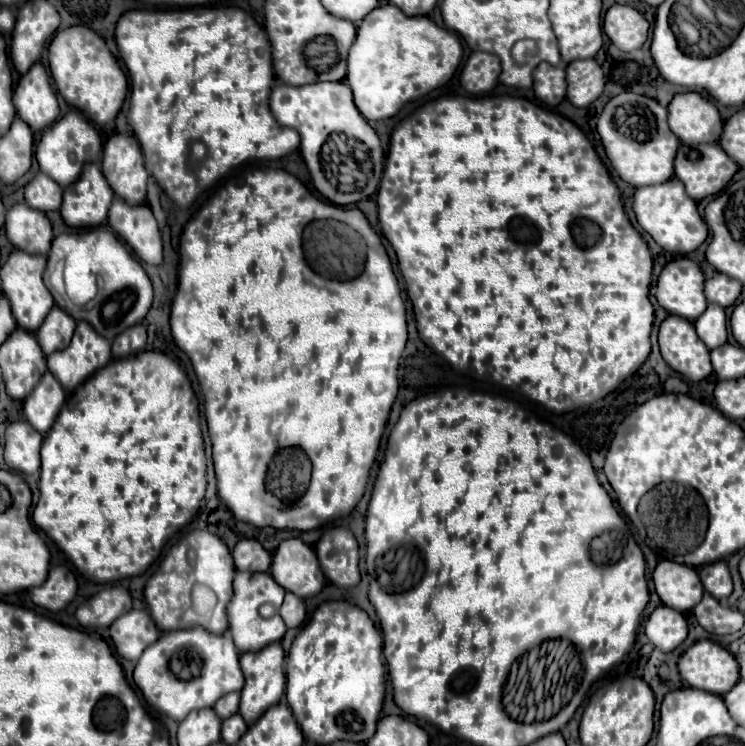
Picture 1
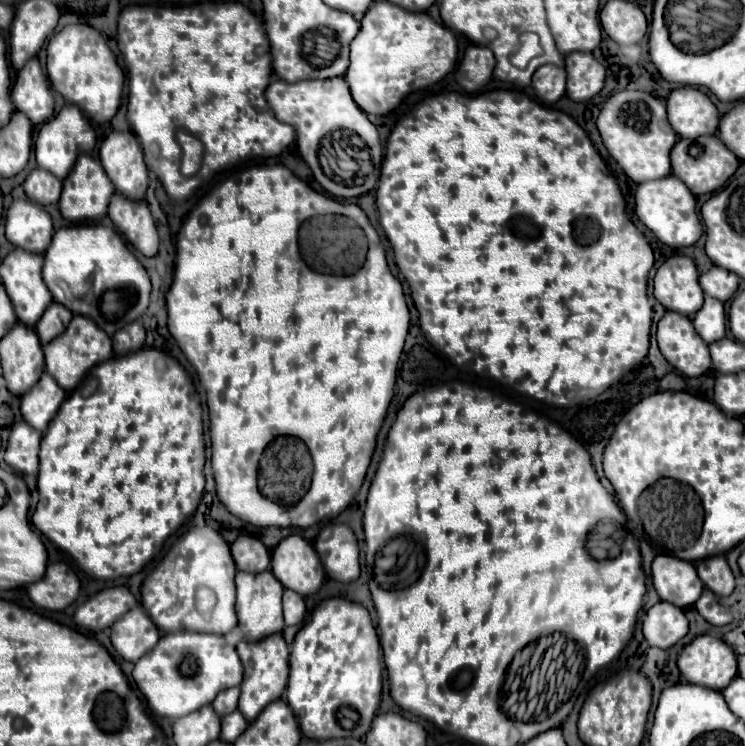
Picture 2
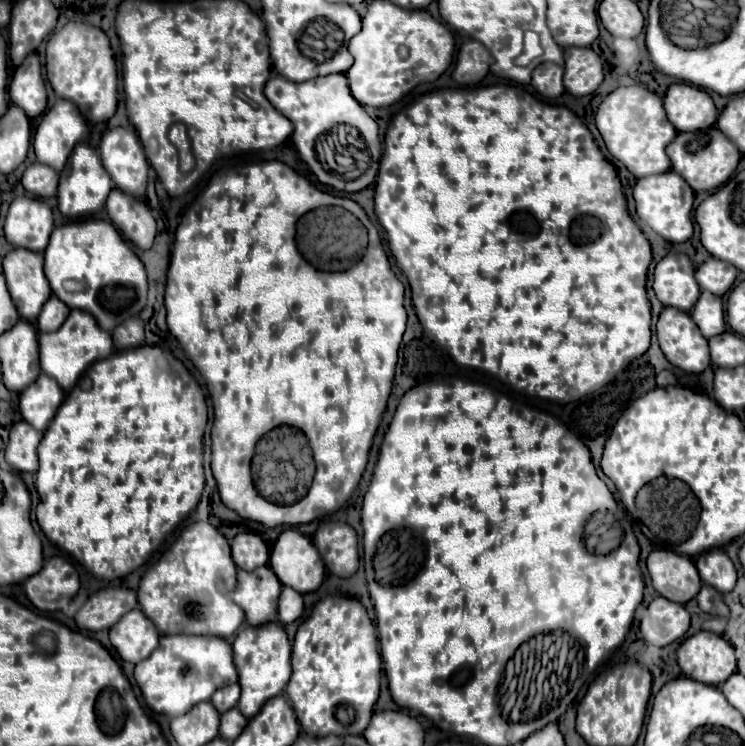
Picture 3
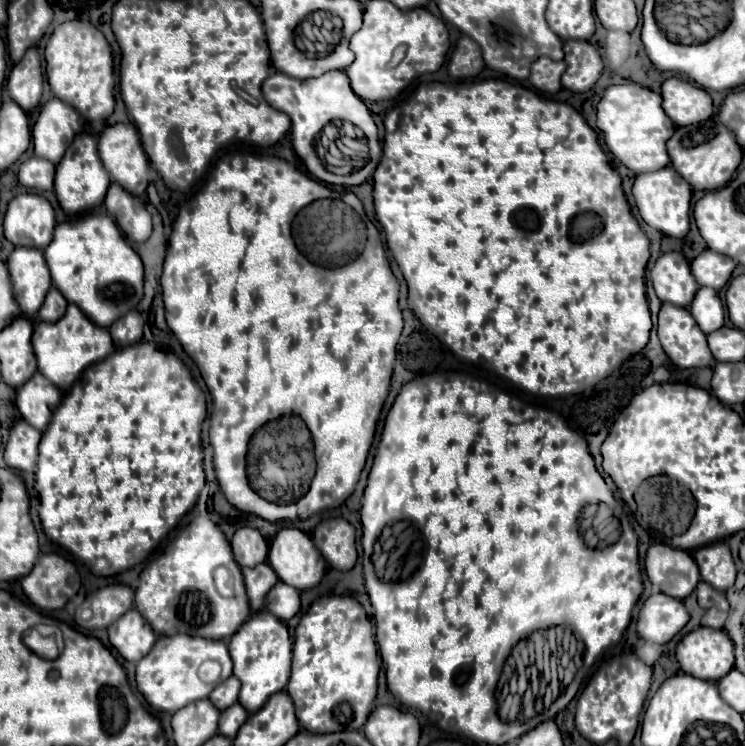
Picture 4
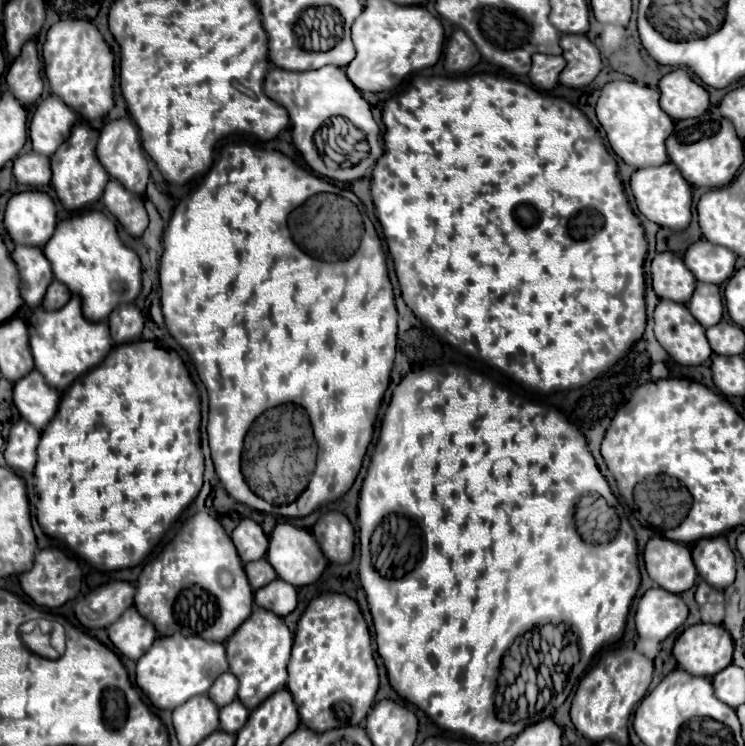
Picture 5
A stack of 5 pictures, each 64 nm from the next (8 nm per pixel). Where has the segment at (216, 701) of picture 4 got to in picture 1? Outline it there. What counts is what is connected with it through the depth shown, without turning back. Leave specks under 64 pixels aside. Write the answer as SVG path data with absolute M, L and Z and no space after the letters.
M230 692L226 696L222 696L216 706L214 706L214 712L224 720L228 716L234 716L238 712L238 706L240 706L240 694L238 692Z

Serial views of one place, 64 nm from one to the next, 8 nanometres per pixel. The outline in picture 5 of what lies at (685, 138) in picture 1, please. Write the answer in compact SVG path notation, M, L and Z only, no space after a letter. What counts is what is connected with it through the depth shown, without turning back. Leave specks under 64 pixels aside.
M674 70L660 80L660 106L672 120L702 116L710 108L708 92L692 82L686 70Z

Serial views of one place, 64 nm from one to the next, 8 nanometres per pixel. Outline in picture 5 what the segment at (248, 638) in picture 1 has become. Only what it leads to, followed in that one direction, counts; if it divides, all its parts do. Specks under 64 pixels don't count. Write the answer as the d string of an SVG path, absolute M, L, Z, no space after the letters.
M258 560L258 562L252 562L252 564L246 564L244 566L244 572L248 576L248 582L252 586L252 590L256 592L256 588L264 588L264 584L270 584L274 578L276 578L276 572L274 568L268 564L268 560Z

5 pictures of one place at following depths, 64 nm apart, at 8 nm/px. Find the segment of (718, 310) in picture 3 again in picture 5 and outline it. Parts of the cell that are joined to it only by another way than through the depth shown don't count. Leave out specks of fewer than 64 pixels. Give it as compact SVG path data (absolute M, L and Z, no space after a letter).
M698 282L696 290L692 294L692 300L688 302L688 310L704 328L718 324L722 320L722 314L724 314L724 306L722 306L718 286Z

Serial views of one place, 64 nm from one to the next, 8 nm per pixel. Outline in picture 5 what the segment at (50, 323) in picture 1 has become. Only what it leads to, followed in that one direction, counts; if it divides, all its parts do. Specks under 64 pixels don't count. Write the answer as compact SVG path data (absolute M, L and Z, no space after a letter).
M54 280L54 282L48 286L48 292L46 292L46 296L44 296L42 306L44 306L44 310L56 310L56 308L62 308L68 300L70 300L68 288L64 288L64 284L60 284L60 282Z

